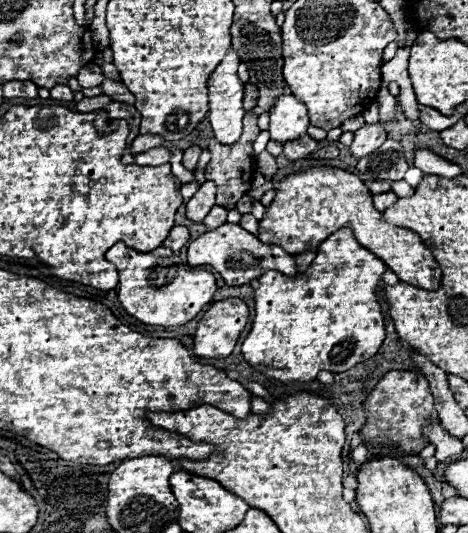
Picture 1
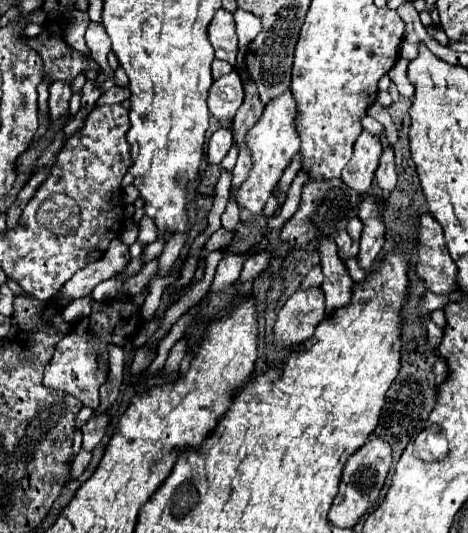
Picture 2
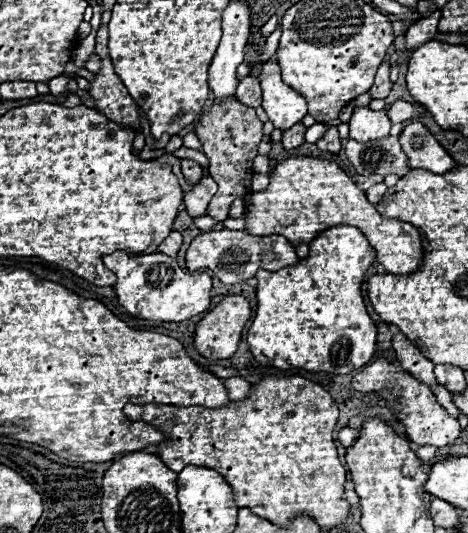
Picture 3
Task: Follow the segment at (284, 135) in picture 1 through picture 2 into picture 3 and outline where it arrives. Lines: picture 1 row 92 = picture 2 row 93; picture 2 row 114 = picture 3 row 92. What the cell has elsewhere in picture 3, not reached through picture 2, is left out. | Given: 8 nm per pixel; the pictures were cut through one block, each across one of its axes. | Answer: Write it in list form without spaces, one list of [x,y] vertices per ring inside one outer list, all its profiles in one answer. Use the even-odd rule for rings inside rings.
[[[276,60],[262,64],[258,82],[262,86],[262,108],[266,110],[274,128],[292,128],[308,114],[306,100],[280,80],[280,68]]]

